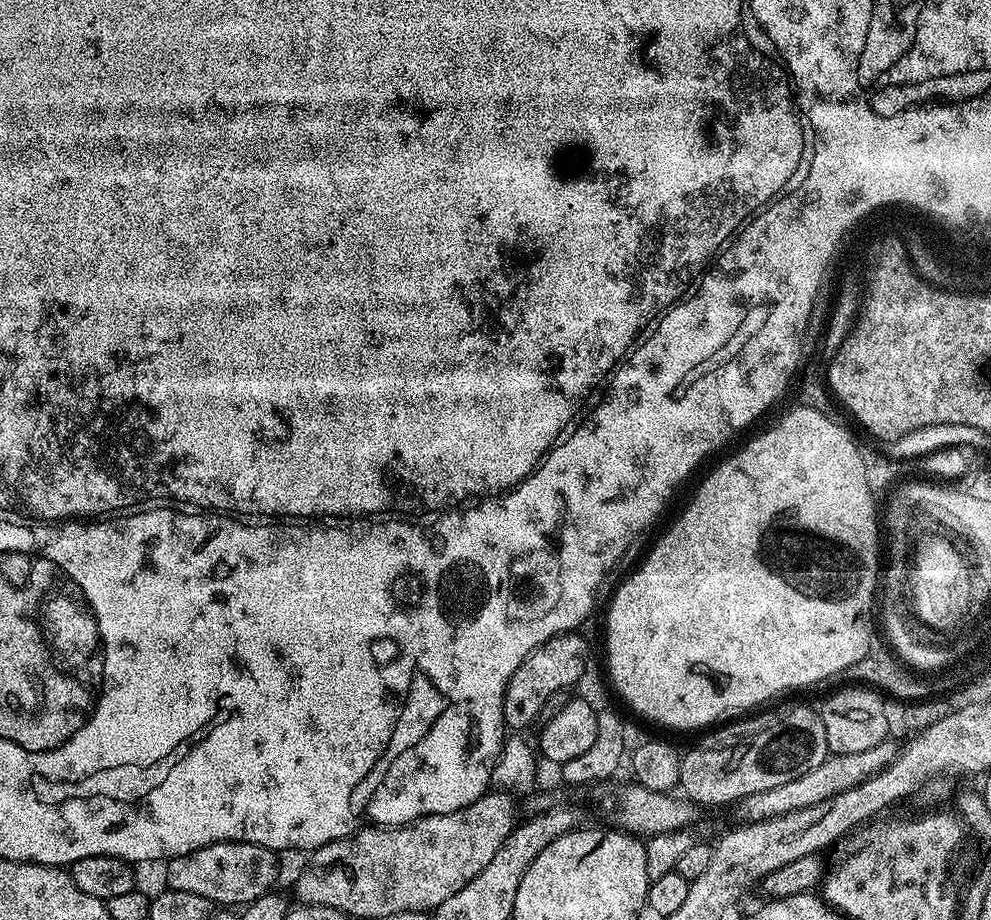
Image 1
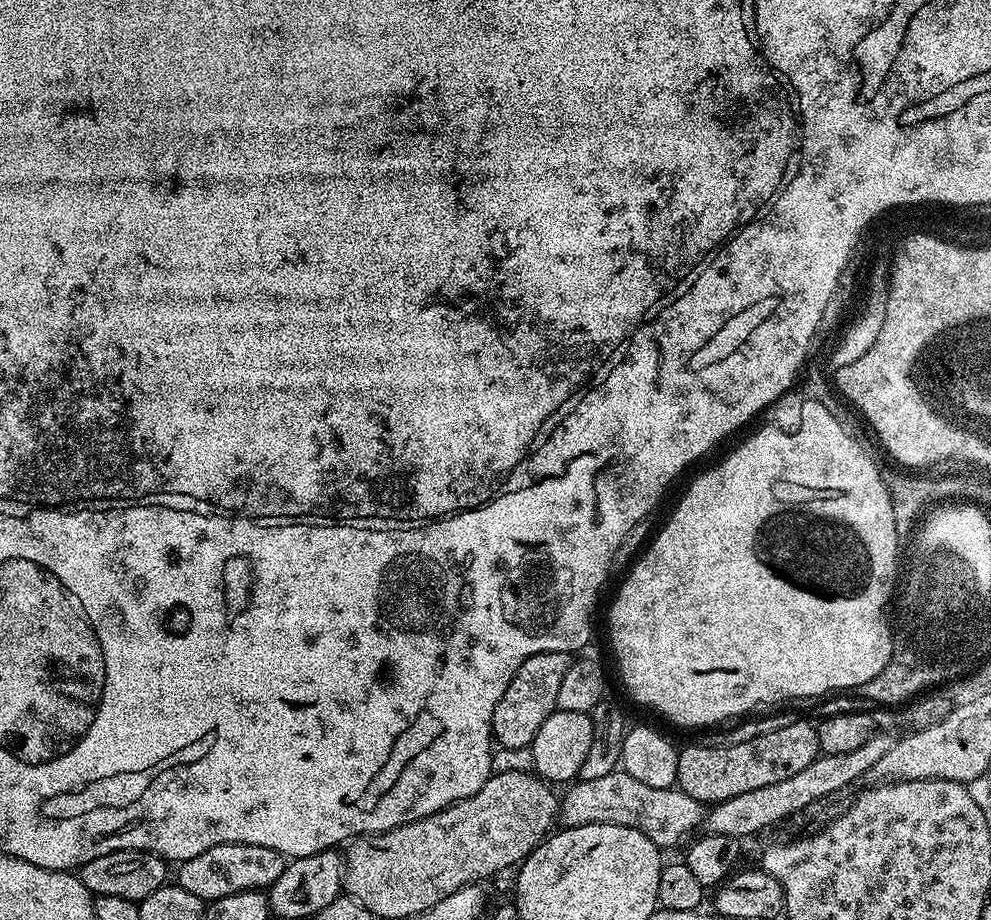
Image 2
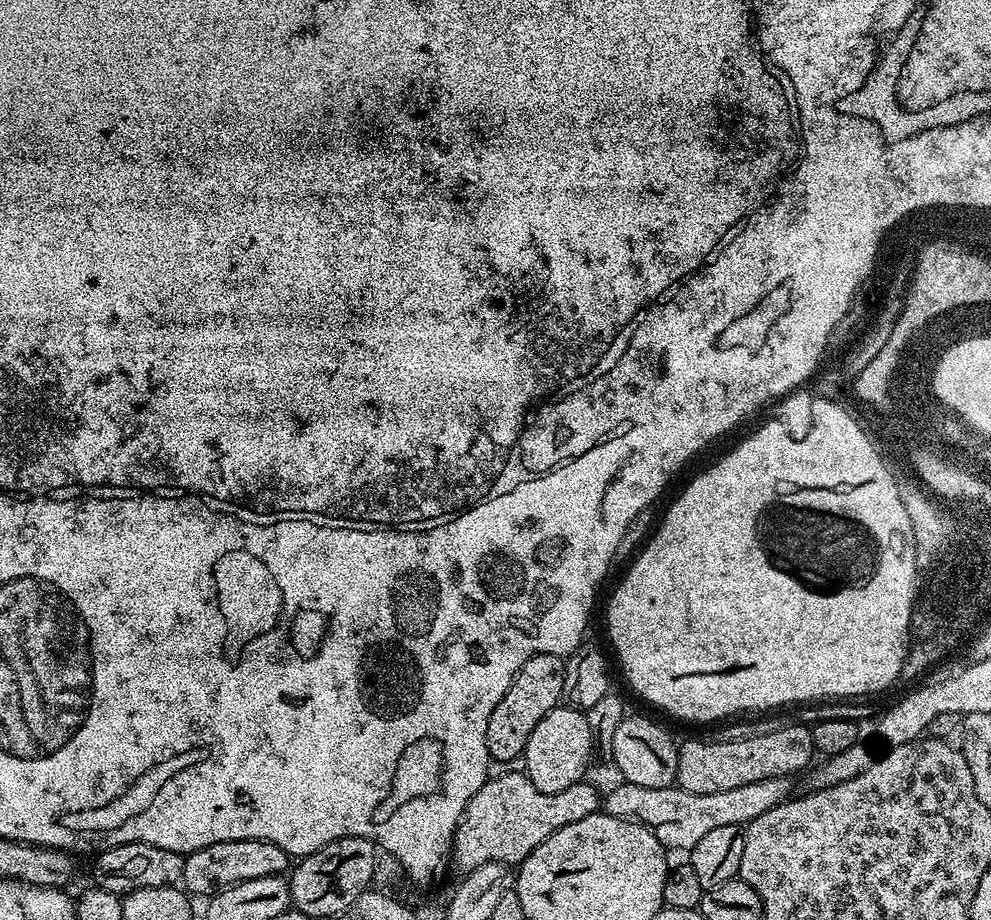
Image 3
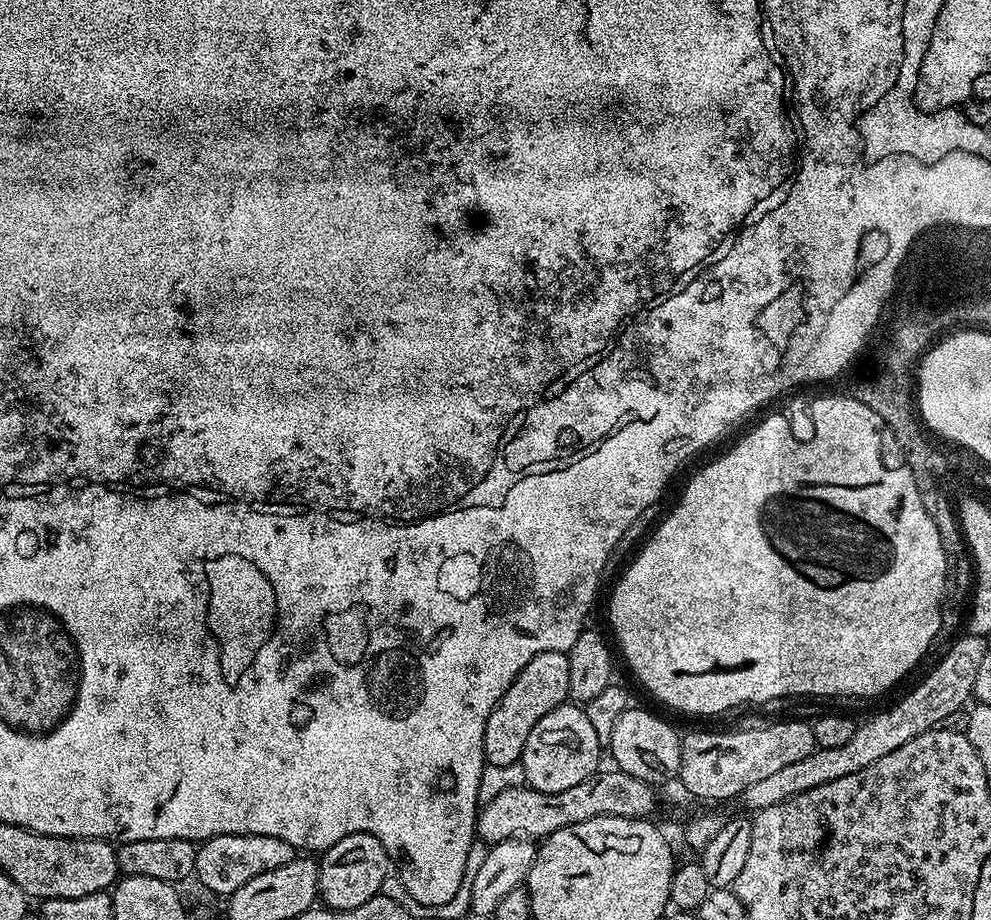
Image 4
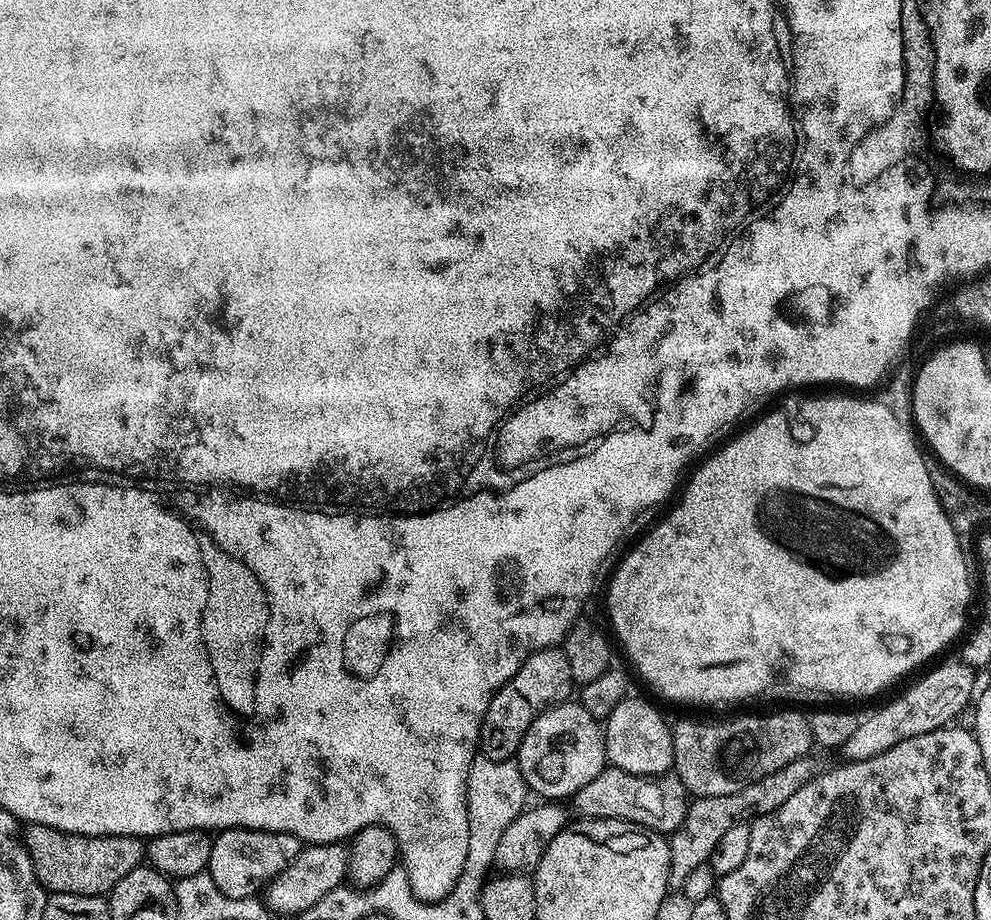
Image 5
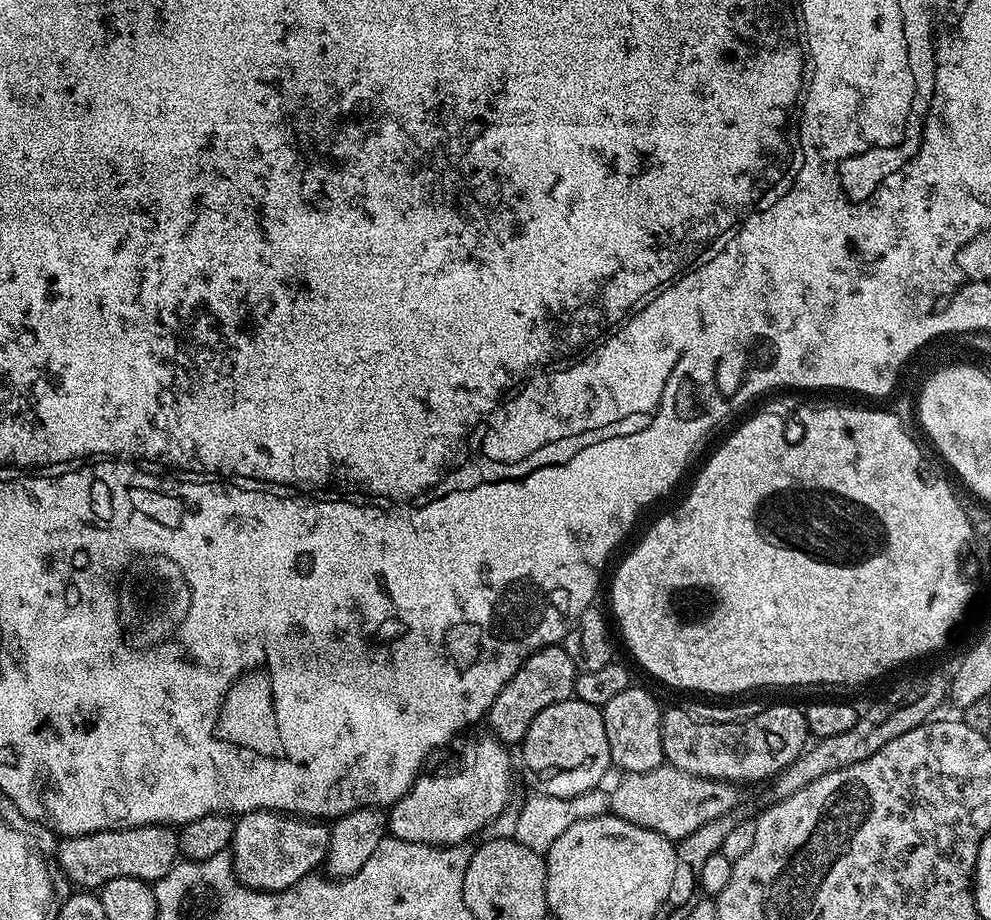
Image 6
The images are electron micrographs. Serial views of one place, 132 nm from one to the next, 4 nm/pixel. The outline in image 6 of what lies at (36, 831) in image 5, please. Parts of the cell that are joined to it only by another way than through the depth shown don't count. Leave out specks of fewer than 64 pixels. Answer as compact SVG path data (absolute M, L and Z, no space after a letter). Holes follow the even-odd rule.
M147 824L141 828L118 828L114 832L90 832L83 836L66 836L59 841L60 849L56 852L56 860L64 871L64 876L80 890L99 890L106 882L121 876L122 878L138 878L155 882L166 878L170 870L178 862L180 837L171 827L158 824Z

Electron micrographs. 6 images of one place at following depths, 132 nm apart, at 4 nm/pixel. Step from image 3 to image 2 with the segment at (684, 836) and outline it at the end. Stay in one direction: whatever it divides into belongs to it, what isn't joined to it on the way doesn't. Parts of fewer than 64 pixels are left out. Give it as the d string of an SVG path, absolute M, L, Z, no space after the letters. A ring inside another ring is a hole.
M623 770L605 774L602 778L577 779L569 788L572 789L562 796L558 804L558 820L566 828L591 824L630 826L646 834L646 838L650 838L650 842L654 842L657 848L667 850L683 836L691 837L697 831L695 828L698 826L700 828L705 823L705 805L690 798L690 794L681 792L676 786L670 788L646 786L638 782L638 778L630 778L630 774L626 774Z

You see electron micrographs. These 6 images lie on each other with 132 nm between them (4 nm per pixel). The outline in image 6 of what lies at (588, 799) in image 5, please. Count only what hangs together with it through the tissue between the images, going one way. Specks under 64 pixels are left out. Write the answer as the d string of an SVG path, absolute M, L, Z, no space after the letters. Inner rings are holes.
M667 762L654 770L625 772L619 778L608 797L611 815L634 826L654 830L673 842L686 838L686 834L694 834L698 826L706 826L706 822L724 816L738 804L737 789L731 783L686 774L686 770L678 770Z

